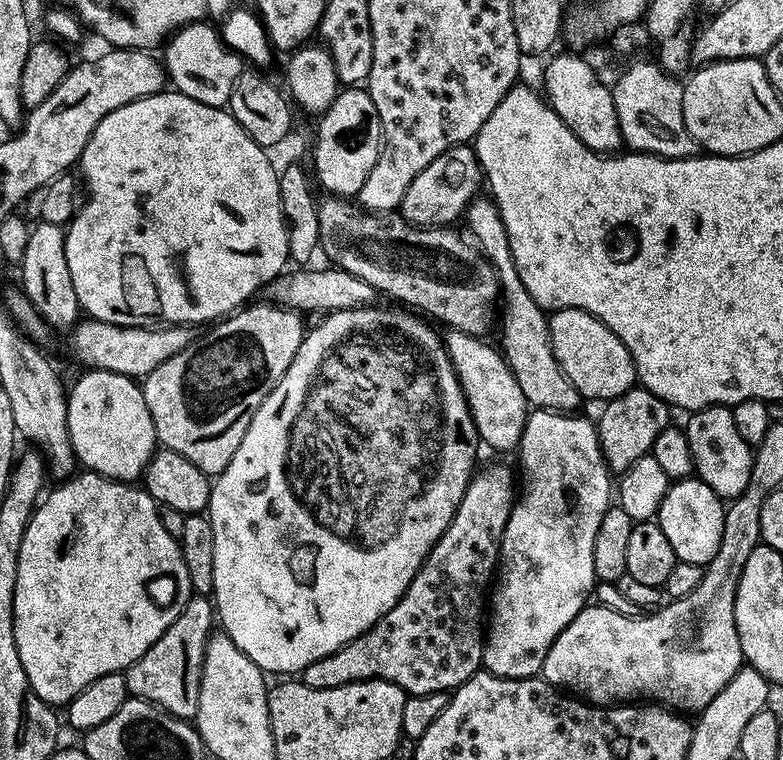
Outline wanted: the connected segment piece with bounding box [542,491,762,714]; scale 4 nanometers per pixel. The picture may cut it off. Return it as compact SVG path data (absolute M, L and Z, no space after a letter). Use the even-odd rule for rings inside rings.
M751 491L743 492L738 499L731 501L731 503L727 505L724 514L722 542L718 546L718 554L714 554L712 561L703 569L704 581L702 581L697 588L690 589L681 600L676 600L673 604L668 605L665 603L663 606L657 607L647 614L620 614L615 612L614 609L606 607L585 606L585 608L576 615L574 622L570 622L570 626L566 626L566 630L562 630L562 634L558 634L558 638L554 638L554 642L550 646L550 650L544 659L544 667L542 669L543 679L547 680L553 688L567 690L569 693L583 698L587 703L597 706L612 706L617 702L632 702L635 701L632 699L634 699L636 695L653 696L653 698L656 699L653 701L667 706L669 709L679 710L684 714L689 714L688 712L698 714L706 706L710 706L710 702L714 702L714 698L724 689L726 682L730 682L730 678L734 678L736 671L745 663L745 658L740 649L740 643L738 642L738 630L734 622L734 602L736 601L738 582L742 576L742 570L746 566L746 558L750 558L752 551L762 543L760 538L760 500L757 499L757 497L752 497L752 495L753 493Z

